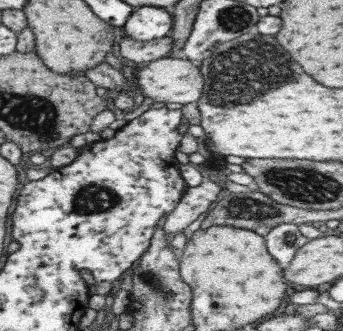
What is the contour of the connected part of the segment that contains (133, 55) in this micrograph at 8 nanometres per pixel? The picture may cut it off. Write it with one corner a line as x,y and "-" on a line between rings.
125,33
124,39
120,43
119,54
124,57
125,61
134,61
136,67
138,67
166,57
171,53
172,48
173,43
170,36
165,36
158,40
135,41
126,37

